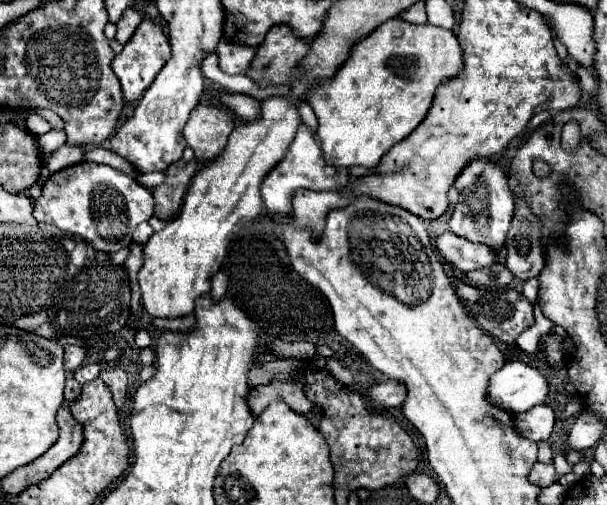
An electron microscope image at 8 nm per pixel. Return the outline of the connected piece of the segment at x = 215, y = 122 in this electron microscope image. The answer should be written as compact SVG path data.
M198 104L184 126L184 138L198 160L212 160L226 148L234 126L236 116L230 110Z

